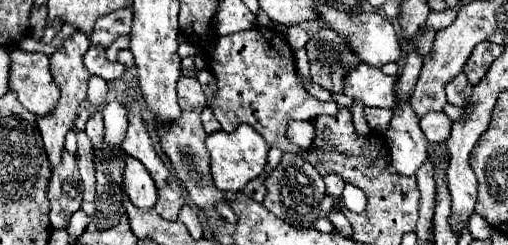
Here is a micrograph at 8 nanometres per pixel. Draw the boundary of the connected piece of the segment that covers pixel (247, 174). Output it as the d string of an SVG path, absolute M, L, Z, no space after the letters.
M241 124L231 134L223 130L209 134L207 148L211 152L211 172L217 188L221 192L239 192L245 188L247 182L255 180L263 172L267 164L267 152L271 146L265 142L265 138L261 138L261 134L257 134L257 130L253 130L247 124Z

